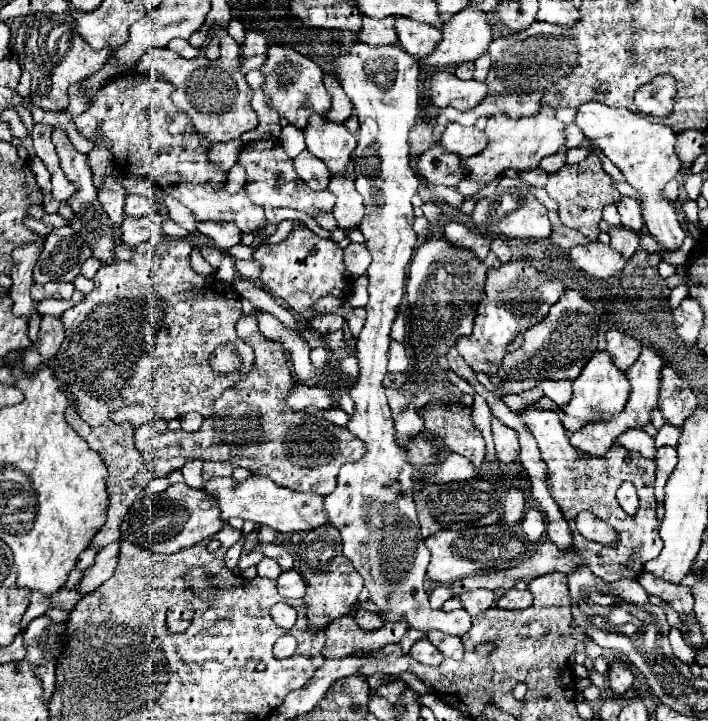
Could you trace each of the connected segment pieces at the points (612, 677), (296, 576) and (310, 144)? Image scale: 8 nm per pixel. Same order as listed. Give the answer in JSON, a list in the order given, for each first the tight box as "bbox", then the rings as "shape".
[{"bbox":[608,663,634,697],"shape":[[[614,663],[614,665],[608,669],[608,687],[610,687],[610,691],[612,691],[616,697],[624,695],[624,693],[632,687],[632,683],[634,683],[634,675],[632,675],[632,671],[630,671],[628,665],[624,665],[624,663]]]},{"bbox":[278,571,304,599],"shape":[[[284,571],[278,577],[278,593],[284,599],[302,599],[304,597],[304,579],[298,571]]]},{"bbox":[306,115,356,173],"shape":[[[310,115],[306,133],[306,149],[322,159],[330,173],[344,173],[350,153],[356,149],[356,137],[342,125],[332,123],[324,115]]]}]

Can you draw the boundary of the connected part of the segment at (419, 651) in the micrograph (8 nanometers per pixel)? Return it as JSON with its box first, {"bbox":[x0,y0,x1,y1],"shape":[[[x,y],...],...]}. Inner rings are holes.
{"bbox":[410,639,442,665],"shape":[[[422,639],[422,641],[416,641],[410,649],[410,655],[420,661],[420,663],[426,663],[426,665],[440,665],[442,663],[442,655],[440,651],[428,641],[428,639]]]}

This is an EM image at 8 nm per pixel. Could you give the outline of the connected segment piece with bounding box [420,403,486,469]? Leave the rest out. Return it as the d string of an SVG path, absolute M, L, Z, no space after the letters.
M432 403L424 407L420 415L424 417L426 433L442 443L442 449L450 449L468 457L480 469L485 458L485 441L480 431L474 427L472 409L466 409L460 403L450 407Z

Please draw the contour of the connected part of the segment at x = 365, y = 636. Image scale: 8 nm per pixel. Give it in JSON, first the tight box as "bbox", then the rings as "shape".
{"bbox":[322,615,408,659],"shape":[[[348,615],[344,619],[336,619],[336,623],[328,627],[322,655],[326,659],[340,659],[352,655],[354,649],[374,651],[388,643],[400,643],[406,629],[408,629],[408,621],[400,619],[394,623],[384,623],[384,627],[366,633],[360,627],[356,627],[354,617]]]}

